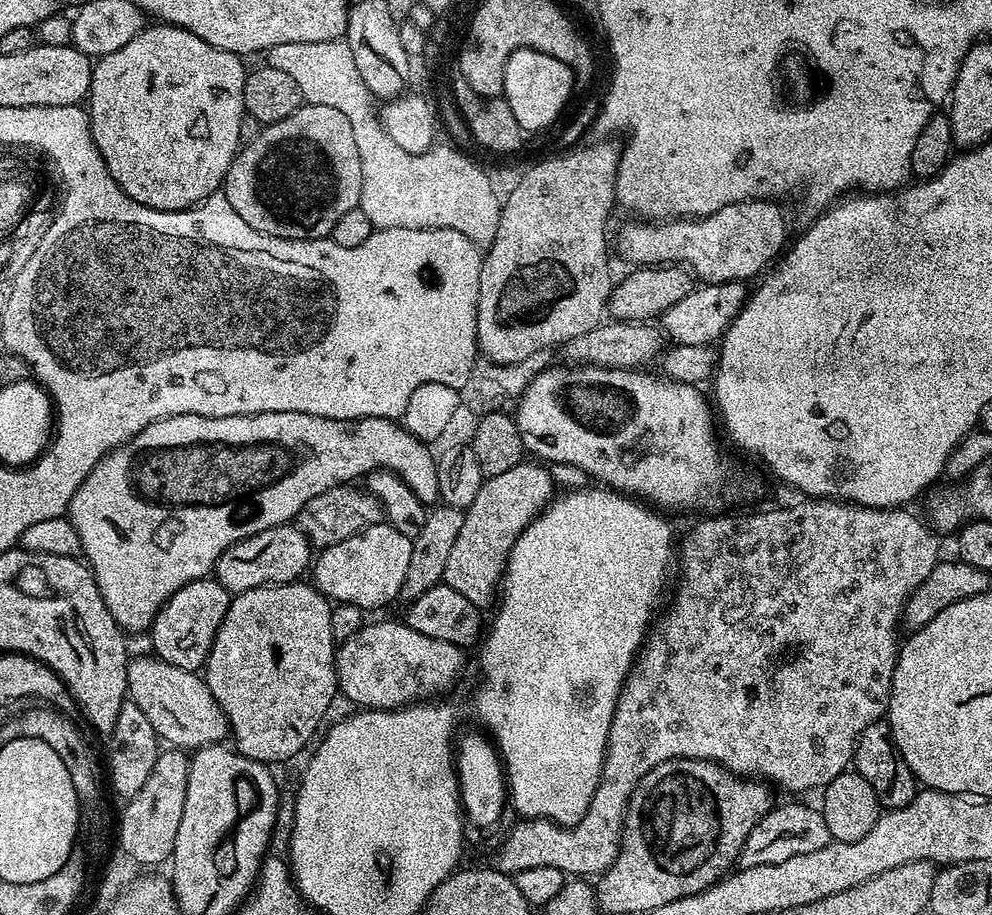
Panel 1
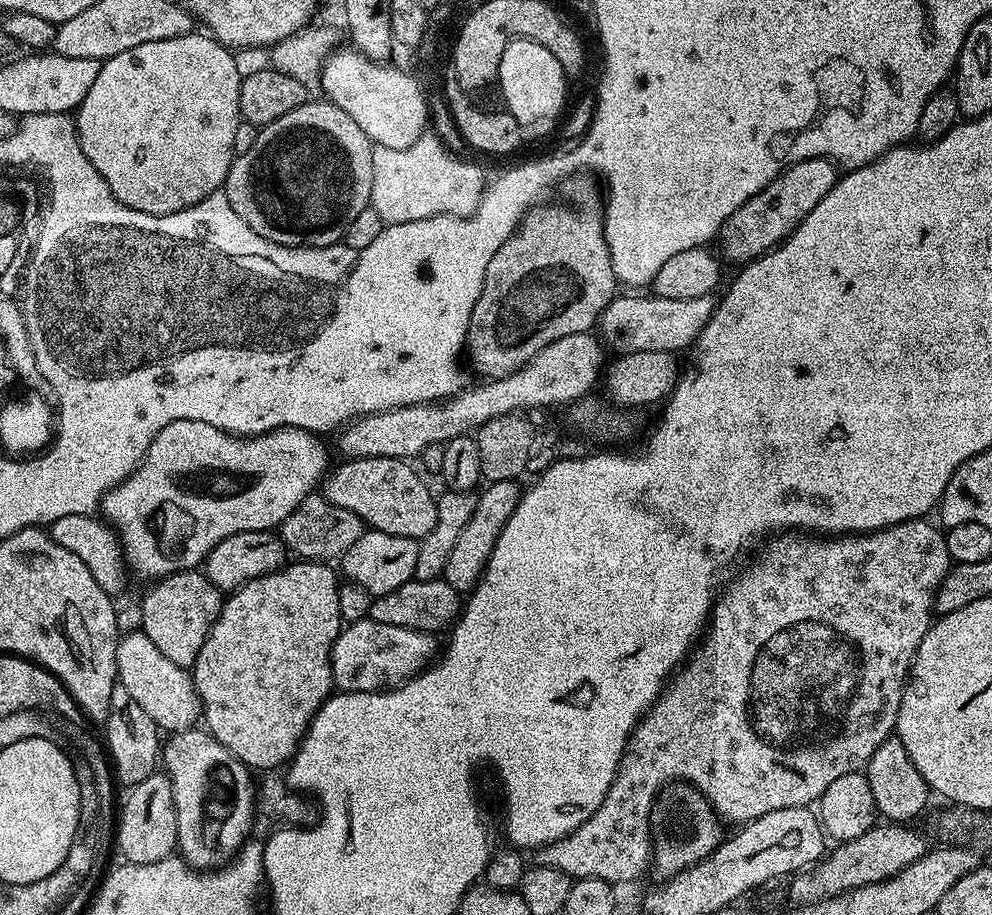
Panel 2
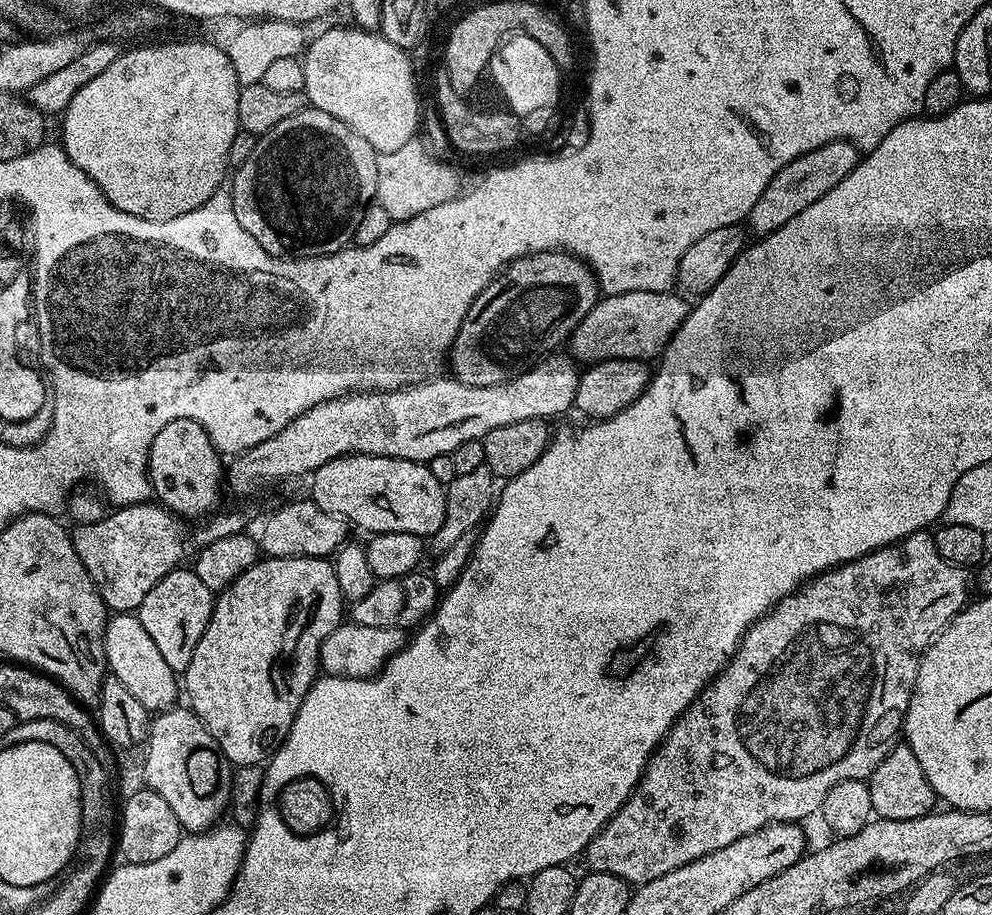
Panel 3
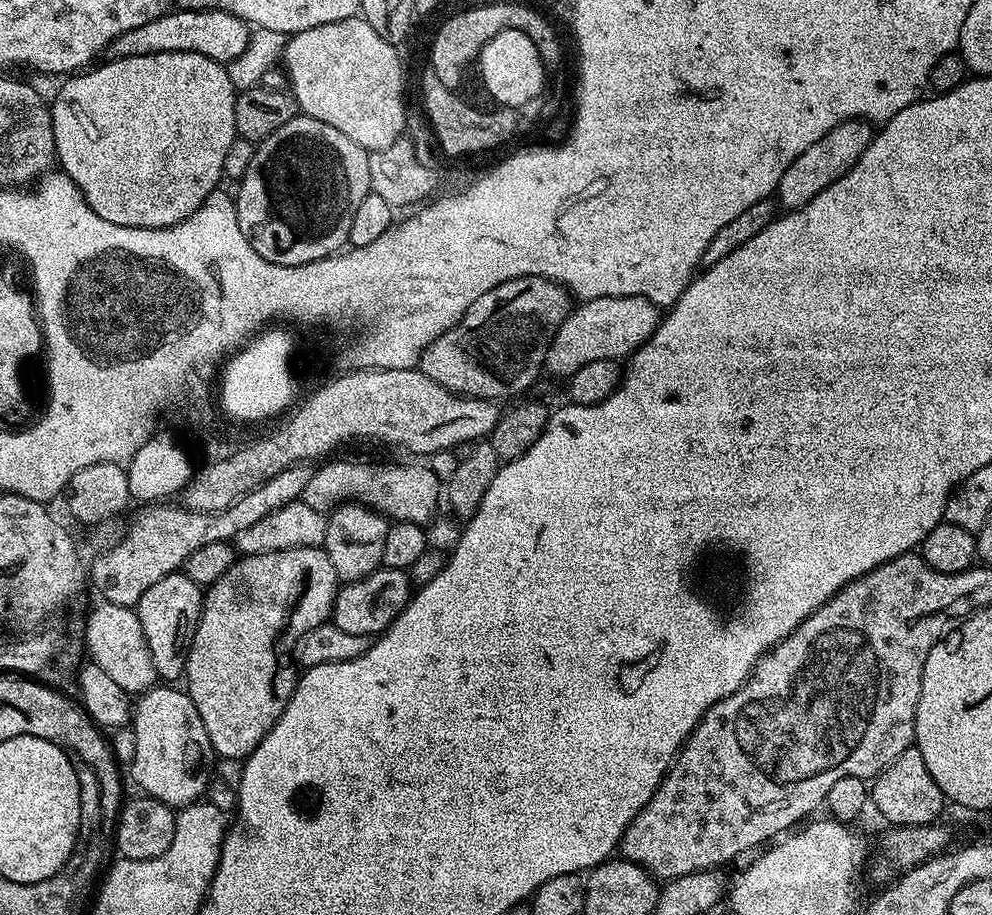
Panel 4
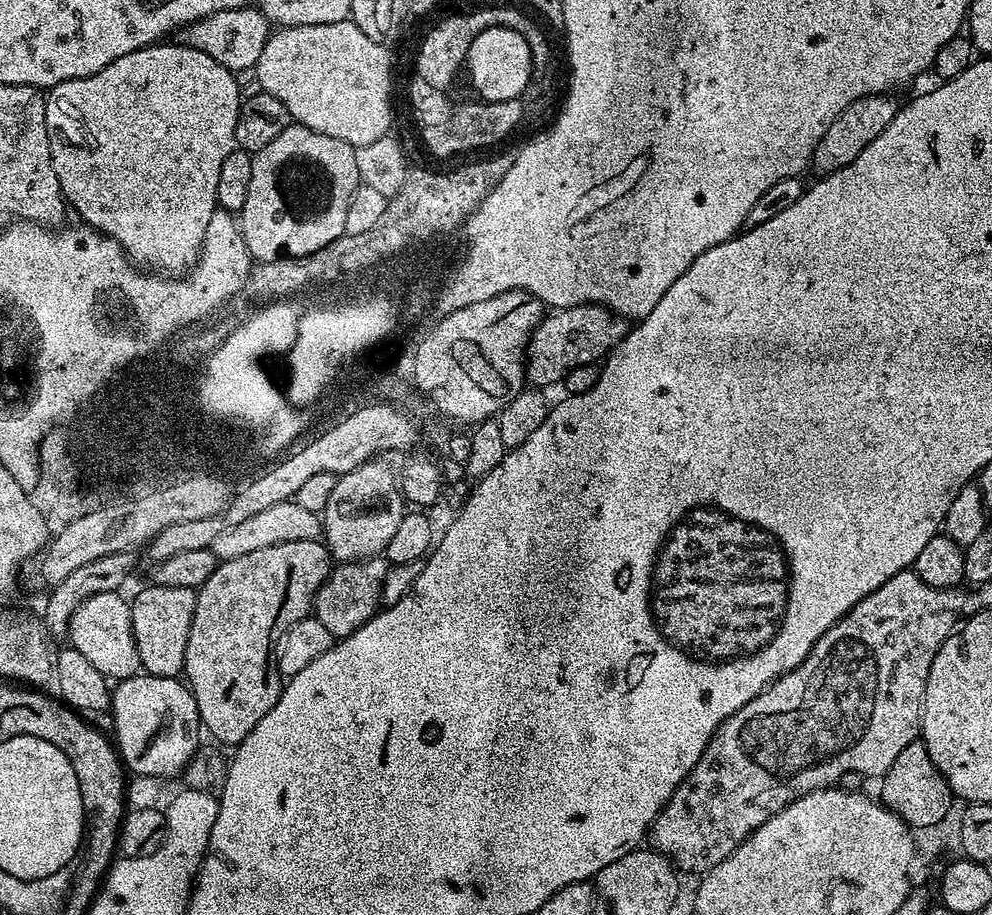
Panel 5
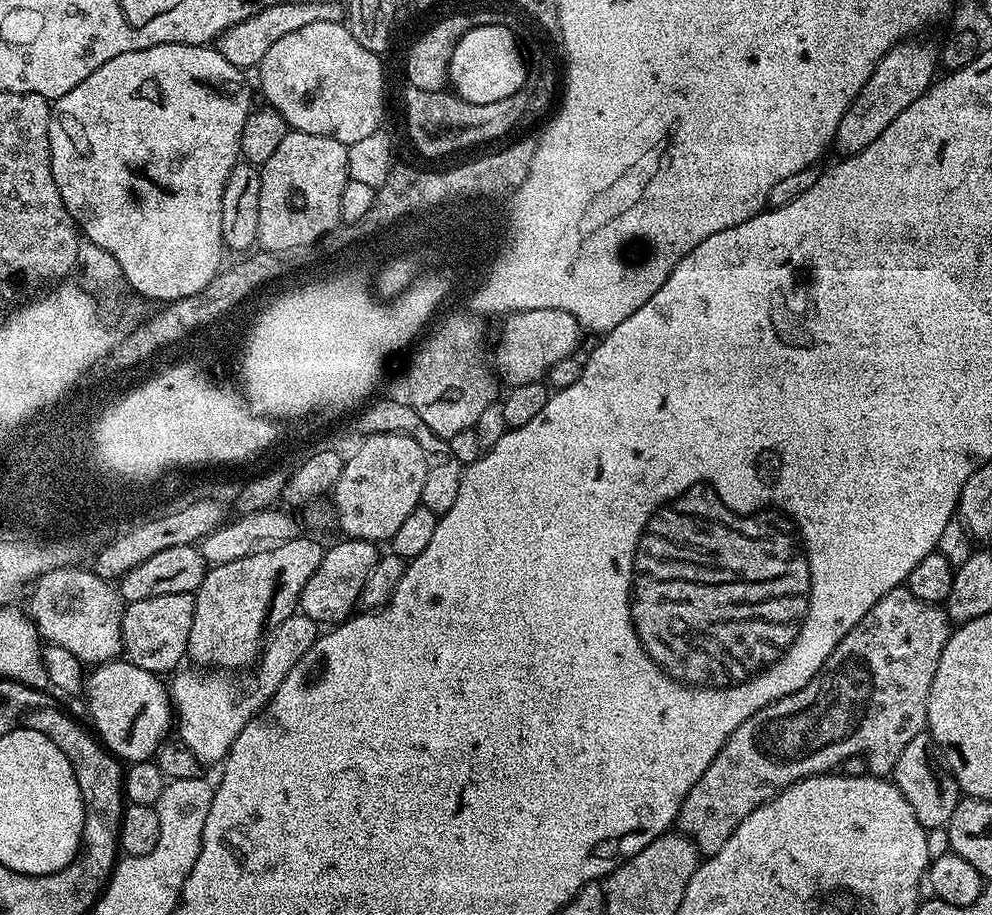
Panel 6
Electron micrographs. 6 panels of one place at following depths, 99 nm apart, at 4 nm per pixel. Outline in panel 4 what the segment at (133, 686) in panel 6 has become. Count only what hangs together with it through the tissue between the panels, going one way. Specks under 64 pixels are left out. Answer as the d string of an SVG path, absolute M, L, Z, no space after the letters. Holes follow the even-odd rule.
M153 686L139 693L130 732L136 735L132 744L130 780L139 786L143 795L179 810L185 804L197 803L207 793L214 753L206 726L202 726L202 718L198 718L198 710L187 691L180 689L179 692L176 686Z

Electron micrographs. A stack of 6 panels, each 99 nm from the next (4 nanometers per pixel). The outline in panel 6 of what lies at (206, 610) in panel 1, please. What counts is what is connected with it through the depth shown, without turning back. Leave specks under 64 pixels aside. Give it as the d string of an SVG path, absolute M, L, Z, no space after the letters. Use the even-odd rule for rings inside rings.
M187 592L158 594L158 598L142 598L142 602L125 603L120 623L120 642L126 659L134 666L142 666L142 670L147 672L175 673L181 667L180 659L188 656L195 601L195 595Z

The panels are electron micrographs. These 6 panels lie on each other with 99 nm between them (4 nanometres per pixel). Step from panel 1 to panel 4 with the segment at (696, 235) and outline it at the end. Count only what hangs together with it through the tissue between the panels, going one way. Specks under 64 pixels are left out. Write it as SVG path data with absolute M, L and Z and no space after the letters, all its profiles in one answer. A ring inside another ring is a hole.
M862 119L841 120L838 126L834 126L834 130L830 130L830 134L822 134L822 138L818 138L818 142L810 146L810 150L802 150L802 154L798 154L798 158L794 158L790 166L786 166L774 193L779 207L791 210L806 206L806 202L810 202L814 194L822 194L822 190L826 190L830 182L838 182L838 178L842 178L842 174L849 172L854 162L858 162L866 146L870 146L873 135L873 125Z

